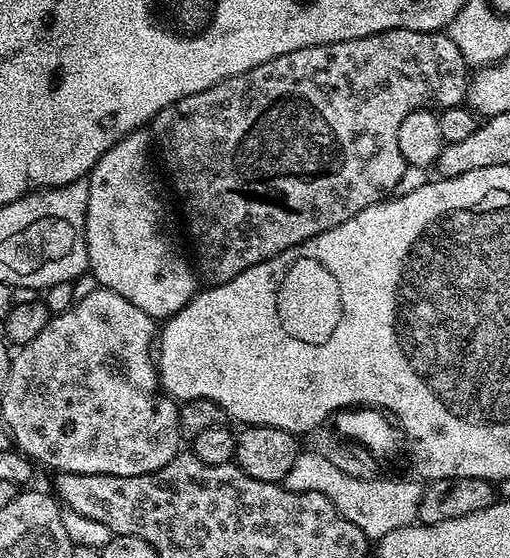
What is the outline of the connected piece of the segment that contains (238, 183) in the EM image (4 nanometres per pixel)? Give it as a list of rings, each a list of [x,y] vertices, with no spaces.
[[[390,30],[377,32],[373,36],[361,36],[357,40],[341,40],[333,44],[285,52],[285,56],[265,60],[265,64],[257,64],[257,68],[249,68],[249,72],[229,76],[213,84],[213,88],[205,88],[205,92],[185,96],[174,105],[167,106],[153,119],[153,138],[157,143],[158,153],[159,150],[163,153],[167,174],[183,201],[187,230],[191,233],[192,244],[195,245],[194,261],[202,281],[204,278],[204,283],[212,286],[225,284],[233,280],[233,276],[241,276],[245,268],[253,268],[253,264],[261,264],[273,256],[284,254],[321,232],[329,232],[329,228],[337,228],[337,224],[345,224],[345,220],[357,216],[357,212],[365,212],[365,208],[392,197],[405,165],[401,148],[397,148],[397,128],[401,128],[401,120],[405,120],[405,116],[409,116],[409,112],[414,110],[438,112],[464,105],[468,85],[469,67],[448,34],[434,30]]]

